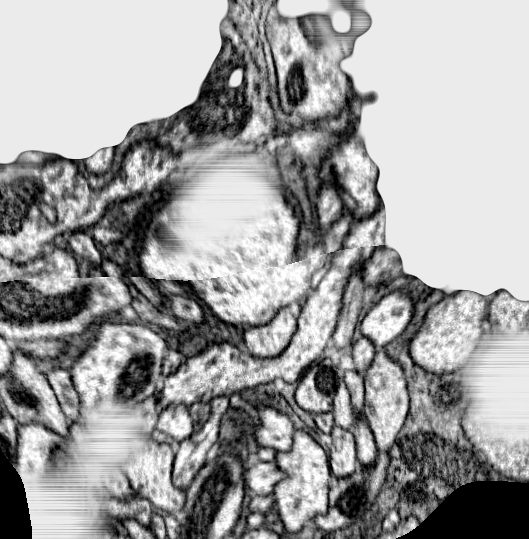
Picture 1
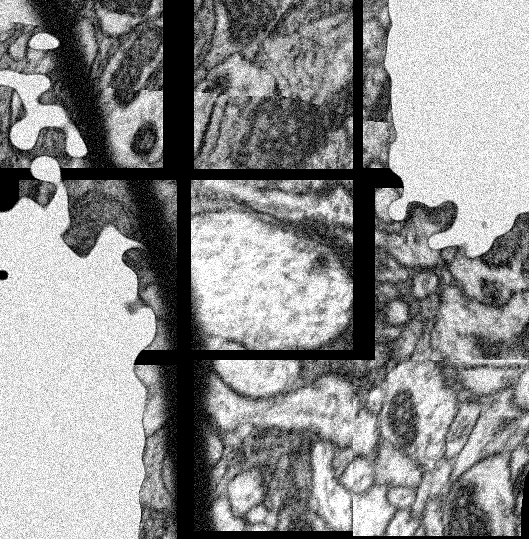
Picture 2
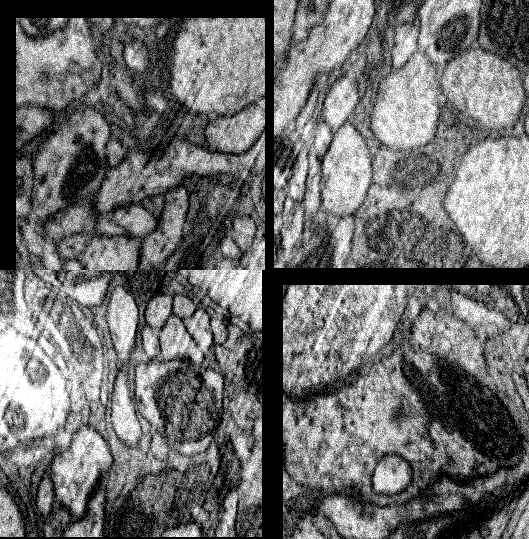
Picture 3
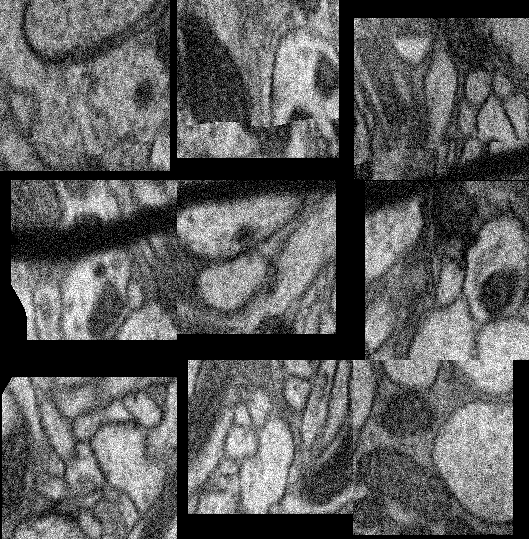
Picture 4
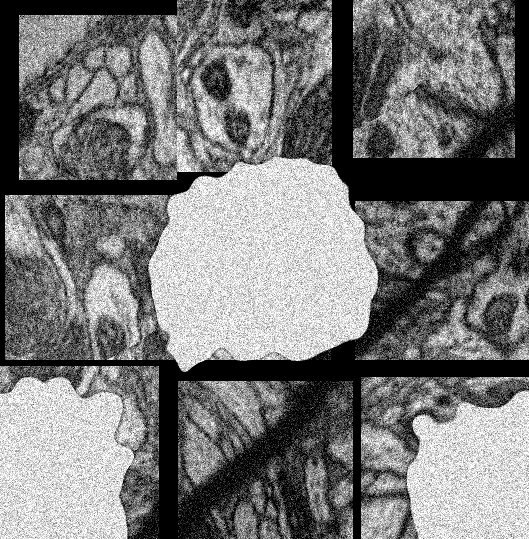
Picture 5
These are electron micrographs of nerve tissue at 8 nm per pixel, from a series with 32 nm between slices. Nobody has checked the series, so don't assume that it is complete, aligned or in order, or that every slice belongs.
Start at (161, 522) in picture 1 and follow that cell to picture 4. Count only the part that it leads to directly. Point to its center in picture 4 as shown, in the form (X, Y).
(103, 511)

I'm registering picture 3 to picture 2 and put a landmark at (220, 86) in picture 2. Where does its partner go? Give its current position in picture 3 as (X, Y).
(23, 353)

